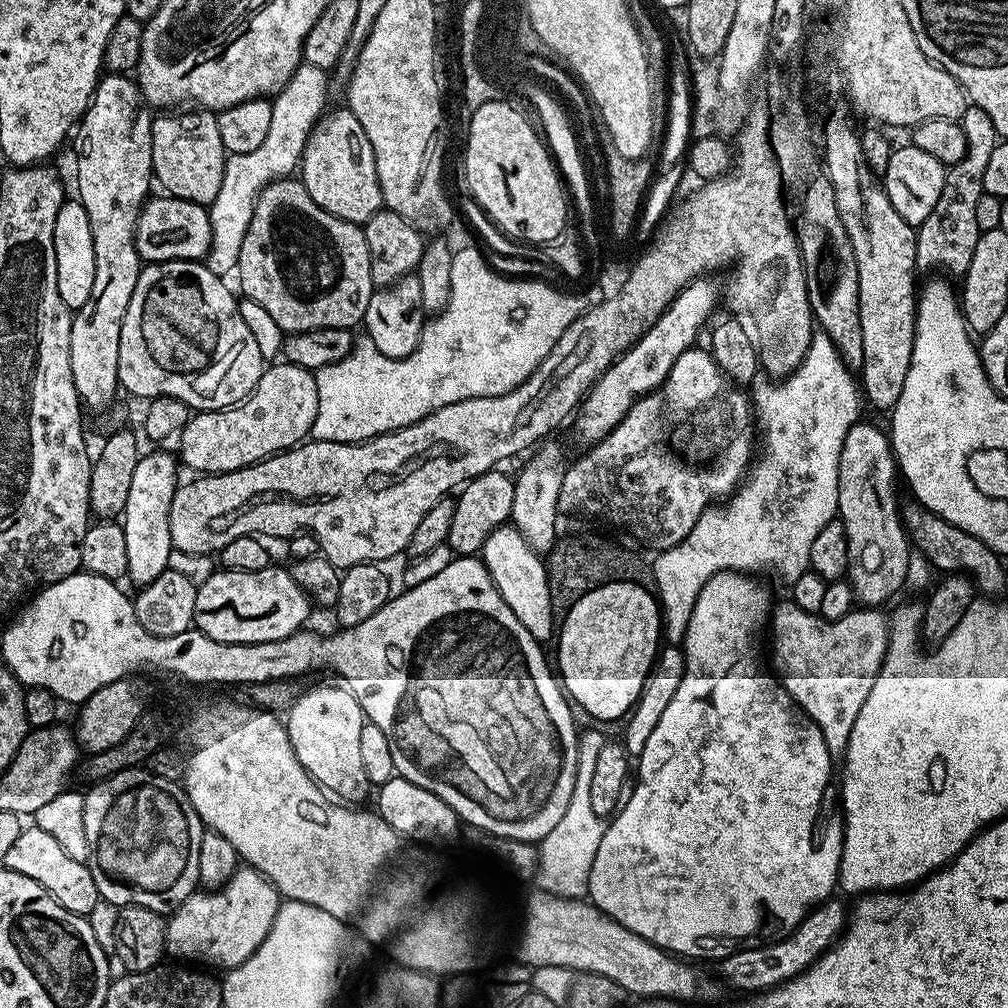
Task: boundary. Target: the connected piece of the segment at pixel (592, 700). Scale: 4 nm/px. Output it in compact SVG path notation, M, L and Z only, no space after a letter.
M620 583L606 585L604 589L605 592L594 594L594 598L584 600L574 610L570 626L564 631L564 652L560 655L564 669L558 672L558 676L560 680L570 678L567 695L577 705L580 703L590 715L600 720L616 720L631 713L654 667L661 647L660 636L662 640L662 608L657 597L642 585Z

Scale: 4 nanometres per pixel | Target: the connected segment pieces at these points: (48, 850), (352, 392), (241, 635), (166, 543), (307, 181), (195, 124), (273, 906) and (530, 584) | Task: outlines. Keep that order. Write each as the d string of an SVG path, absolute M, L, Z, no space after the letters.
M35 826L21 827L14 846L6 854L2 861L3 867L14 870L18 874L26 874L26 878L34 878L45 890L53 896L66 910L70 910L79 916L89 917L95 904L100 901L100 891L92 877L93 869L83 860L70 858L46 830Z
M457 247L450 266L450 302L444 312L424 325L418 346L401 360L386 358L367 338L357 339L352 352L342 362L316 372L318 414L310 436L313 440L359 444L384 432L397 432L410 426L442 406L462 402L466 398L502 396L529 380L532 372L554 350L558 338L582 313L574 298L555 294L549 287L536 283L507 283L487 271L476 251Z
M269 566L253 572L213 571L206 582L198 585L196 590L195 627L205 632L214 642L274 642L278 638L286 638L290 634L301 631L308 620L310 597L298 581L291 576L287 567Z
M148 452L145 456L143 453L134 466L134 475L130 481L130 494L126 498L126 506L122 513L122 523L126 534L126 555L130 557L127 579L133 580L136 586L154 582L158 574L169 571L168 559L174 550L170 538L170 504L174 502L174 494L178 487L178 479L176 480L178 460L173 453L172 456L168 452Z
M330 112L309 134L304 144L298 176L310 198L314 198L322 210L351 224L363 226L375 212L384 207L374 150L370 146L370 138L366 138L366 130L362 130L362 122L358 122L352 112Z
M195 110L196 112L180 112L177 116L157 115L152 122L152 174L157 185L161 184L163 191L169 196L177 196L183 200L189 200L195 204L211 206L214 198L218 198L218 190L222 190L222 178L224 177L224 161L226 153L222 146L222 138L218 135L217 113L212 110Z
M237 867L225 884L215 890L197 890L175 912L167 917L167 955L181 956L181 961L201 960L216 968L237 968L270 934L270 926L278 914L282 897L270 881L256 868Z
M505 526L490 534L484 544L482 559L496 584L498 594L502 594L506 606L514 610L514 618L518 618L518 622L522 622L522 626L535 633L536 637L551 634L553 617L548 565L542 559L541 553L529 546L524 535L515 526Z

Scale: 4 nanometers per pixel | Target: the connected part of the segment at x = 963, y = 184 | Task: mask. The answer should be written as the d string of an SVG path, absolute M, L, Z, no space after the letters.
M970 106L958 123L966 134L966 154L962 162L951 165L945 171L942 198L938 198L934 210L930 210L930 218L926 218L926 222L916 228L917 269L921 273L934 272L930 274L947 274L956 278L963 277L970 266L970 258L974 258L974 246L978 246L981 234L978 226L978 202L986 195L982 178L986 174L990 154L998 143L994 122L990 122L981 108Z

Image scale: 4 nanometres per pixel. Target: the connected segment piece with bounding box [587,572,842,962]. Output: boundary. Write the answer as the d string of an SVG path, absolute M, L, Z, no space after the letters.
M719 572L704 583L704 589L698 594L694 610L688 619L688 629L682 637L684 653L684 677L670 698L670 706L662 710L654 734L638 754L640 760L640 781L631 789L630 795L623 801L622 807L611 817L604 829L604 837L598 846L592 872L588 876L588 891L591 903L601 908L608 916L614 917L622 926L634 934L646 938L673 954L684 958L701 956L704 960L723 961L724 957L755 945L757 942L775 942L785 936L791 936L797 926L817 906L825 903L836 888L836 879L842 872L842 840L839 835L828 836L820 845L812 841L812 831L816 828L816 815L820 812L820 803L824 800L824 791L828 788L828 779L832 776L833 753L828 751L824 736L819 728L807 726L800 728L802 716L794 707L794 701L787 694L780 696L744 696L743 688L748 684L748 676L756 672L752 661L752 647L756 644L756 628L765 627L774 607L768 601L768 588L759 584L759 579L748 574Z

